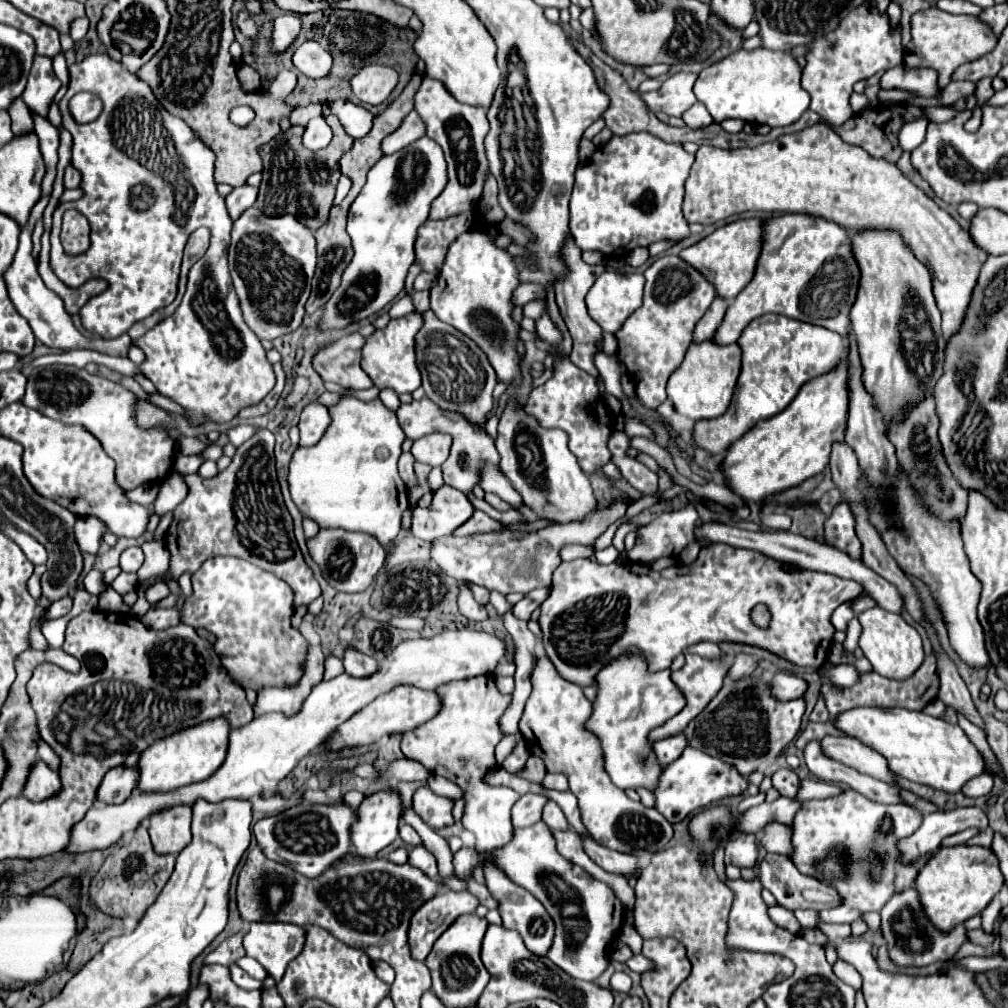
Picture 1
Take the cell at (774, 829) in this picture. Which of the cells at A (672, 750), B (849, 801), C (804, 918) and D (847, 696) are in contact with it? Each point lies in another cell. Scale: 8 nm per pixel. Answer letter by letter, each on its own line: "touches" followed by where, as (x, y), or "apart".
A: apart
B: touches (790, 841)
C: apart
D: apart

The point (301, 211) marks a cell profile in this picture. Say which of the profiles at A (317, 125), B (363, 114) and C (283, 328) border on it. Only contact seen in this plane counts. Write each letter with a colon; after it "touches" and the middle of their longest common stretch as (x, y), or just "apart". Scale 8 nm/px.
A: touches (308, 148)
B: touches (344, 129)
C: touches (284, 214)

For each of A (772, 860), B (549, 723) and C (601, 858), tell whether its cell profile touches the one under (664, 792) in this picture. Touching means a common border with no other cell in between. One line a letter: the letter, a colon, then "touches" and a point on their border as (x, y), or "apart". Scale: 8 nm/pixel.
A: apart
B: touches (663, 815)
C: apart

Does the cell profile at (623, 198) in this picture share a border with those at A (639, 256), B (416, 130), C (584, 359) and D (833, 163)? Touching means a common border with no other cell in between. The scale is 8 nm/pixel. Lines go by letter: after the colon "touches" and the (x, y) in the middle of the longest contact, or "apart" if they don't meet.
A: touches (636, 247)
B: apart
C: touches (575, 242)
D: touches (683, 190)

